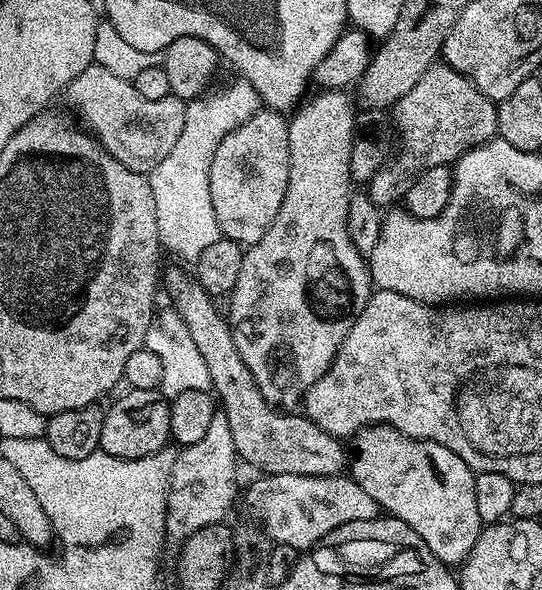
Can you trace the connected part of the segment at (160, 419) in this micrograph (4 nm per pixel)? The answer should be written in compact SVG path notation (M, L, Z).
M129 387L125 396L116 396L110 410L104 413L99 451L123 460L146 458L161 452L170 444L169 401L163 392Z

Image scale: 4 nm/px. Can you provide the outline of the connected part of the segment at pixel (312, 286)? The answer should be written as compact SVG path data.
M320 90L315 94L313 100L305 99L288 120L290 178L286 198L282 198L278 218L274 218L270 230L245 251L242 271L230 293L232 313L226 316L242 362L246 362L262 398L277 410L295 409L292 407L303 401L310 386L326 374L374 291L365 253L356 249L348 229L348 207L354 191L350 150L358 128L358 108L344 90Z

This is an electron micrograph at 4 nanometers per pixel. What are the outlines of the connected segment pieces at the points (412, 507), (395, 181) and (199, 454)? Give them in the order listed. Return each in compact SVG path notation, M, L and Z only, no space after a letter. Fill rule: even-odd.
M371 424L363 428L354 437L356 453L353 451L350 456L350 475L353 480L378 502L381 509L389 517L406 522L406 526L412 528L413 536L422 538L426 542L429 552L436 555L441 564L459 566L474 550L474 542L480 537L481 522L478 518L478 505L474 499L475 475L454 450L446 450L433 440L419 440L400 432L388 424Z
M434 63L414 83L410 92L403 94L390 108L395 135L404 136L404 149L396 165L393 163L384 167L368 181L368 196L381 210L399 205L418 174L430 166L455 165L470 149L493 139L497 135L496 114L497 105L486 98L486 94L482 94L474 82L466 79L461 72L455 72L446 63Z
M217 410L206 434L198 442L183 445L176 452L170 470L164 523L164 534L169 541L189 540L198 534L198 530L219 524L225 519L228 507L238 500L236 464L238 465L238 457L234 438L230 438L230 422L226 422L226 414L222 410Z

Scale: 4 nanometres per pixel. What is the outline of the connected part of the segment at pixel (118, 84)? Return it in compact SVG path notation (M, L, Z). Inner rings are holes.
M95 62L68 84L67 96L69 106L80 112L79 123L114 159L130 170L145 174L151 173L174 150L174 142L182 138L182 126L186 126L186 114L190 110L185 101L173 95L153 100L142 98L131 80L118 78Z

